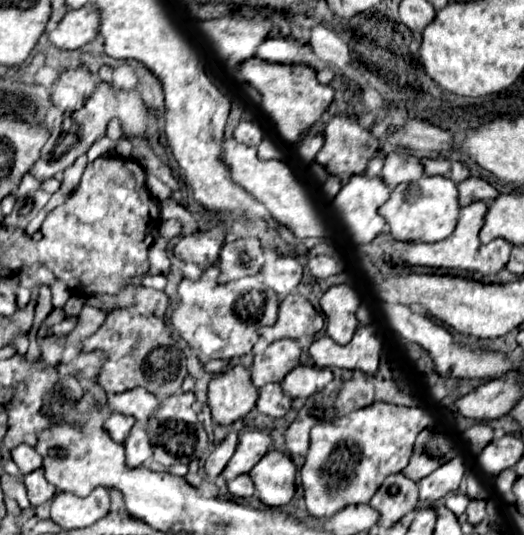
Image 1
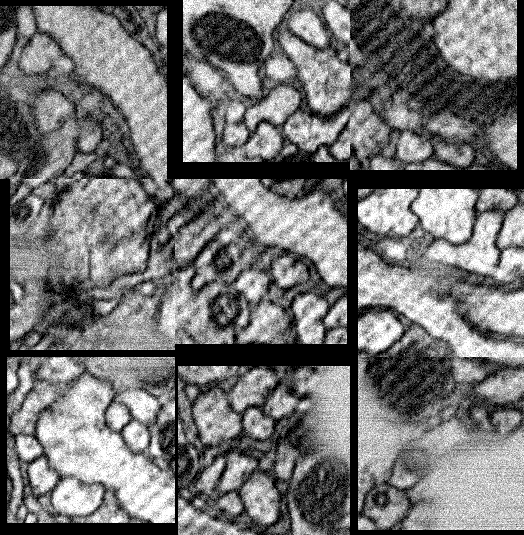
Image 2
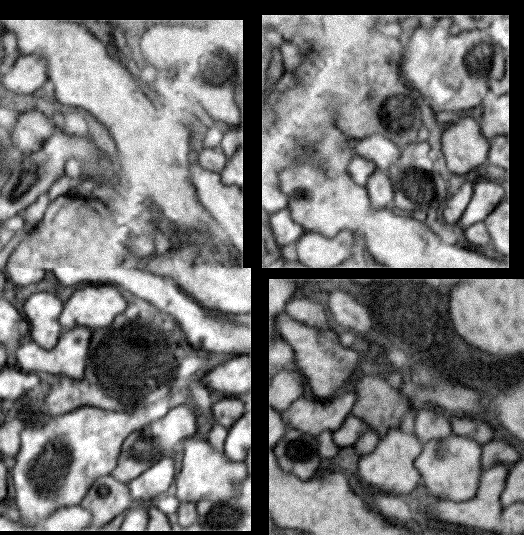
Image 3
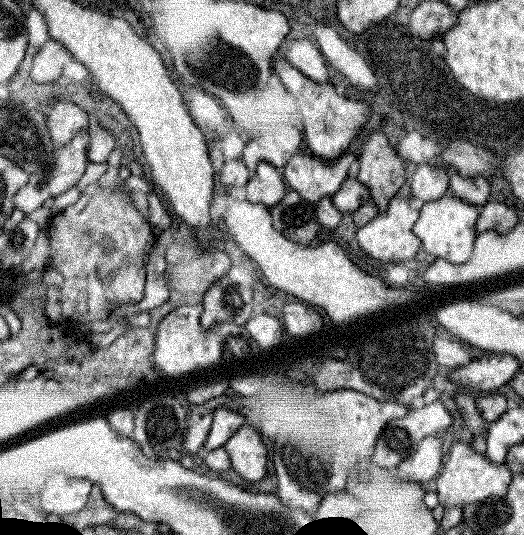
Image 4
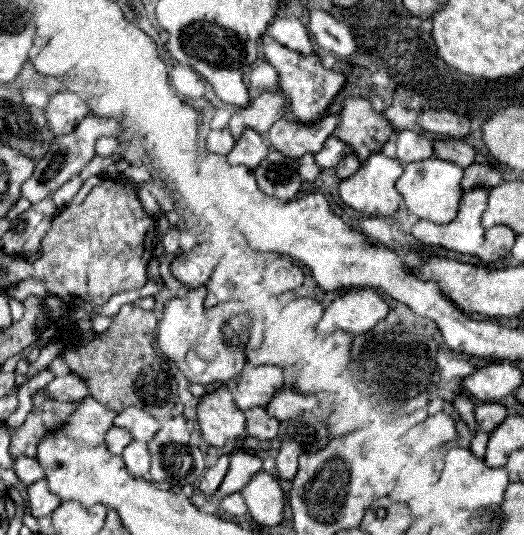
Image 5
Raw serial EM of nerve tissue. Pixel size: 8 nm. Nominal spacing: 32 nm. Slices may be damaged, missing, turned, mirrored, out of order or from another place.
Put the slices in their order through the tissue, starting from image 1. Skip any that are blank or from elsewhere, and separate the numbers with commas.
1, 3, 5, 2, 4

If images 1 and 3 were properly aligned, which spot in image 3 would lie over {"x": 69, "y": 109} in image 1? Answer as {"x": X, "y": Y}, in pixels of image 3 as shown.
{"x": 28, "y": 149}

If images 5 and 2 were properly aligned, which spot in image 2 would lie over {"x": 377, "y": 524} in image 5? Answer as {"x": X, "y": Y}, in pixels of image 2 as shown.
{"x": 377, "y": 510}

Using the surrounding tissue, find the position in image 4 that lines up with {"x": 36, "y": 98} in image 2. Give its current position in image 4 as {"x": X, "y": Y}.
{"x": 48, "y": 106}

